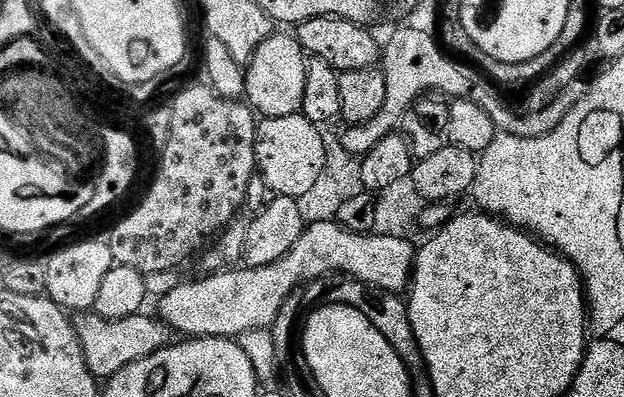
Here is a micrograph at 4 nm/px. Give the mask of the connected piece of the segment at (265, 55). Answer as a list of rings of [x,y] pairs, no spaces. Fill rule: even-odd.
[[[276,33],[258,47],[250,63],[246,64],[247,77],[246,98],[250,106],[263,119],[289,117],[300,114],[305,97],[305,81],[309,56],[294,34]],[[251,98],[251,99],[250,99]]]

